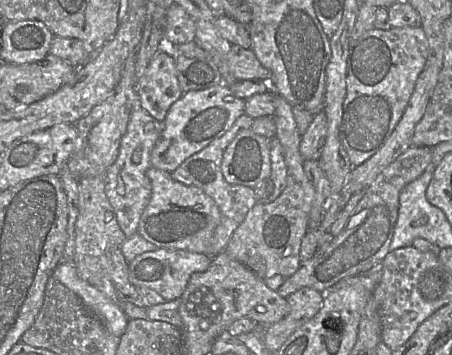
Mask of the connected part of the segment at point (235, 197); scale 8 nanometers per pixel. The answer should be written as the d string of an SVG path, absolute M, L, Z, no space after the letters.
M243 113L236 119L231 128L223 136L213 140L201 151L185 159L179 167L170 173L173 180L203 190L214 200L220 211L221 219L214 231L212 243L210 244L210 257L215 257L225 251L233 232L243 222L248 211L257 203L253 188L244 185L230 184L225 181L221 172L221 162L224 150L240 130L250 129L253 120L253 118Z

